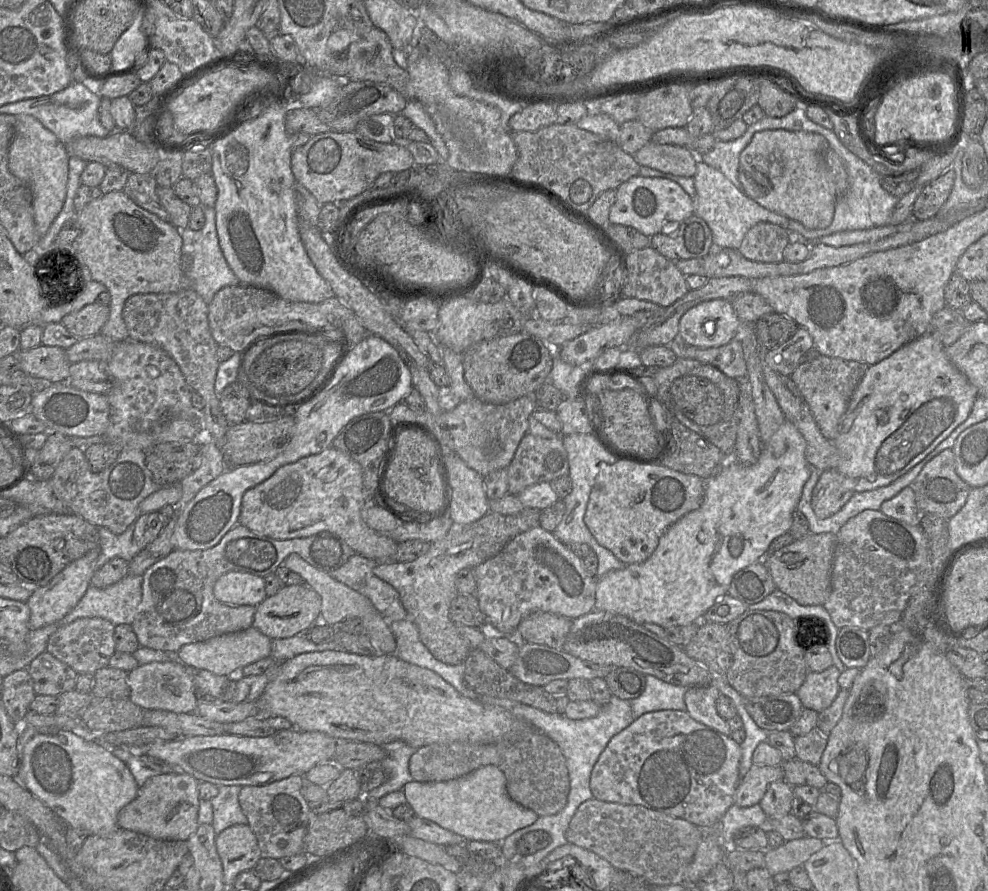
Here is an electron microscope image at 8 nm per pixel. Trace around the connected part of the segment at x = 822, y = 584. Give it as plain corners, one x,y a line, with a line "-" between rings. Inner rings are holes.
832,533
808,534
774,553
767,554
762,561
768,569
777,590
787,594
802,606
823,606
831,593
831,571
836,546
836,535

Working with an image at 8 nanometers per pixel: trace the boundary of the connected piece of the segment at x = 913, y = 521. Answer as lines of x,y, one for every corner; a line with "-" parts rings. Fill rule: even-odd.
912,487
903,488
896,496
884,501
879,509
883,514
912,526
920,526
921,512

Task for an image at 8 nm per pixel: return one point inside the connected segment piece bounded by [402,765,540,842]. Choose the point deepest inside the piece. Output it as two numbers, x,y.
477,806

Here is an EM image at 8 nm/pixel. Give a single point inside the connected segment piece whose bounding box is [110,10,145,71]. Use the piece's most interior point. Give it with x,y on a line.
124,53

